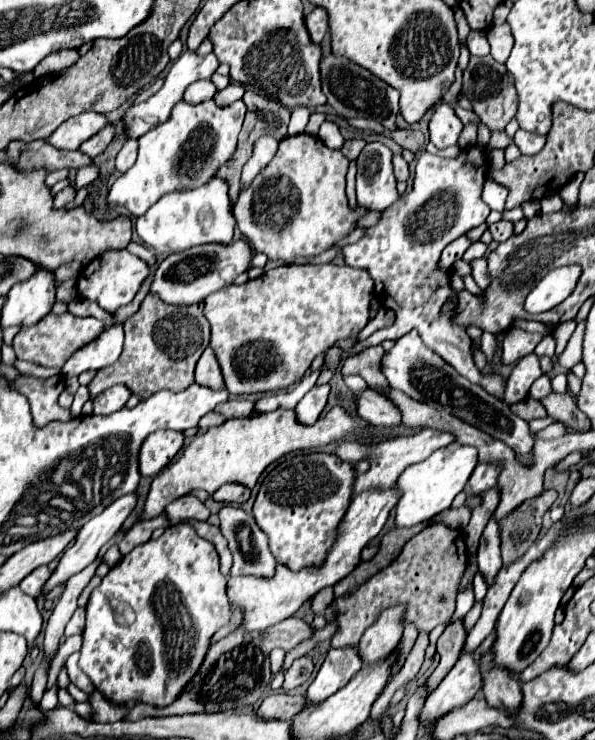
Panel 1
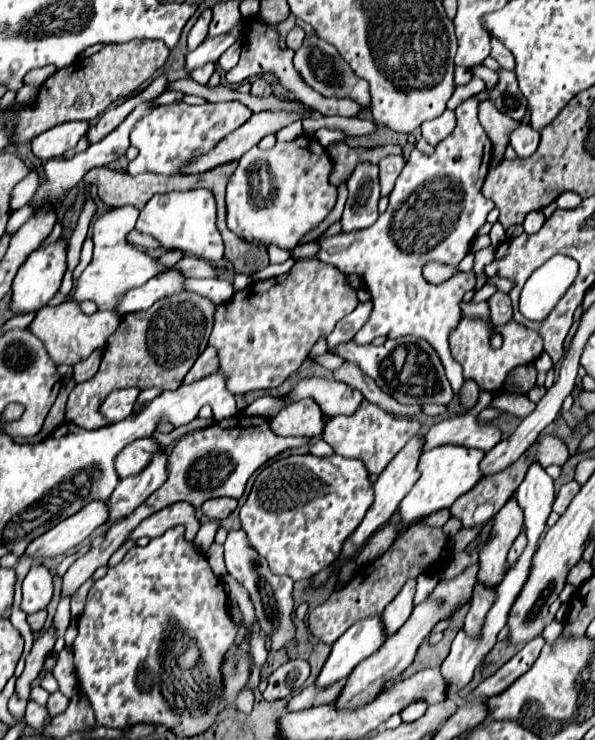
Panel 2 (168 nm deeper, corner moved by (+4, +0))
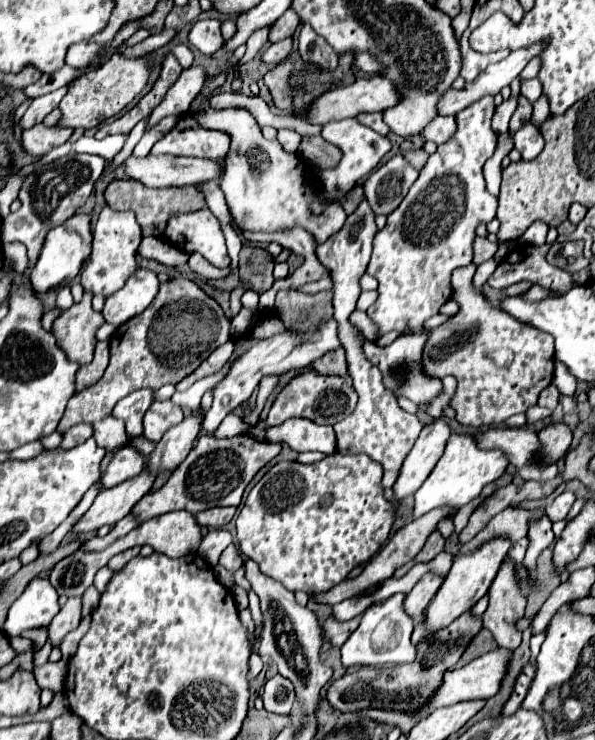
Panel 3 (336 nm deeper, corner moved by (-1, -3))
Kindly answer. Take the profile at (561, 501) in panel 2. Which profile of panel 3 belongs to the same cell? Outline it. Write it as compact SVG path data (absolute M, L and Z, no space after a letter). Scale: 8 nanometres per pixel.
M562 491L560 495L556 495L556 499L546 507L546 515L550 521L562 521L566 519L572 503L574 503L574 493L572 491Z

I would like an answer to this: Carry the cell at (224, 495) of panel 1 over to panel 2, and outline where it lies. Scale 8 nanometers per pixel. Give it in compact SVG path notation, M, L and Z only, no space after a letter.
M211 498L211 500L207 500L203 506L201 506L201 510L209 516L209 518L217 518L217 520L221 520L221 518L227 518L233 510L237 508L237 500L235 498Z

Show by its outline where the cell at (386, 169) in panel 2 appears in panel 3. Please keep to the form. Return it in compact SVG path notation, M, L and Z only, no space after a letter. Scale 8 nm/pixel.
M400 153L376 169L364 181L364 195L374 215L390 215L402 203L414 179L418 179L418 169Z

